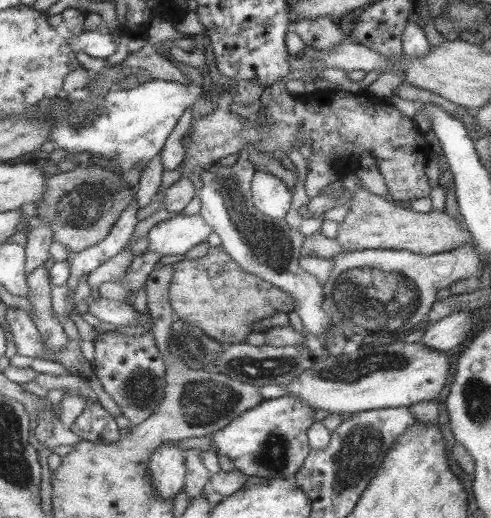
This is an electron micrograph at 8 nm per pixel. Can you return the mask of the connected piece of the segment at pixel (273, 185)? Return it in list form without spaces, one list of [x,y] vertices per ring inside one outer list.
[[[255,171],[250,183],[252,204],[257,211],[273,217],[283,219],[289,203],[291,203],[291,192],[277,177]]]

